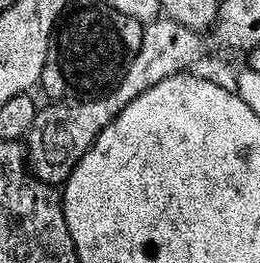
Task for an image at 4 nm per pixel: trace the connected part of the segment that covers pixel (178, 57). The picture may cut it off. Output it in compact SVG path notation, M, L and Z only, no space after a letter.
M169 19L149 22L142 34L140 55L136 55L136 63L132 63L128 75L124 75L124 83L101 97L47 104L47 109L45 106L39 112L28 138L28 160L34 176L55 187L65 186L84 155L92 151L96 139L100 139L102 132L124 110L132 107L140 95L152 91L152 87L160 87L160 83L168 79L183 76L203 60L202 39L201 32Z

